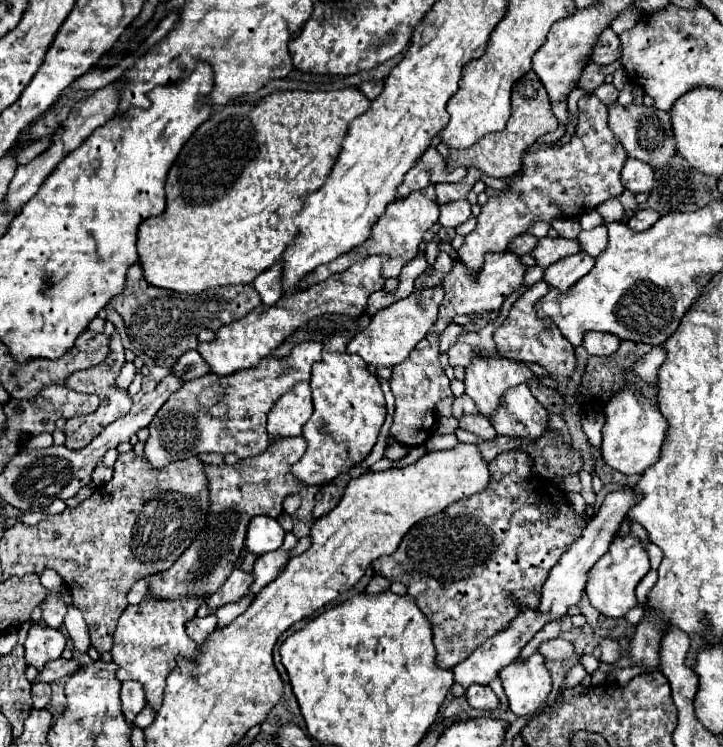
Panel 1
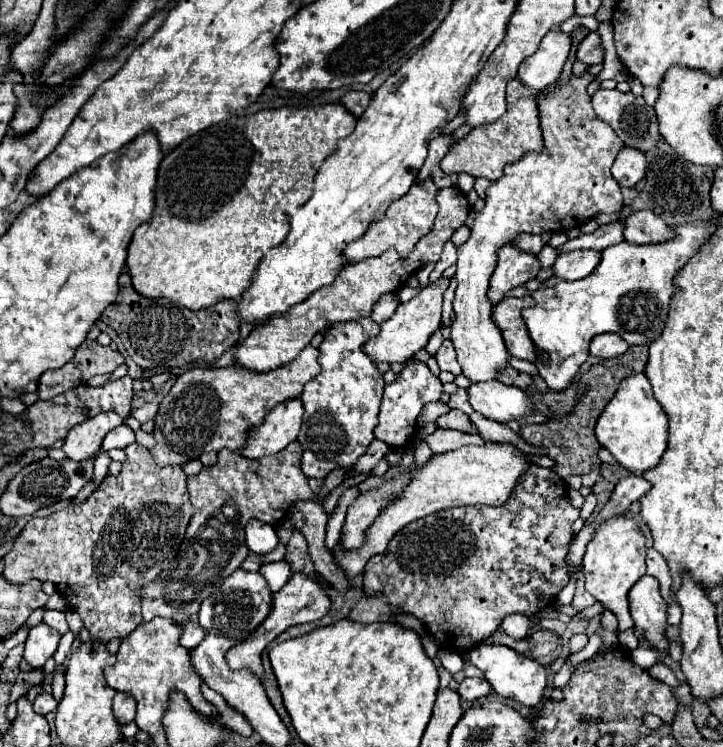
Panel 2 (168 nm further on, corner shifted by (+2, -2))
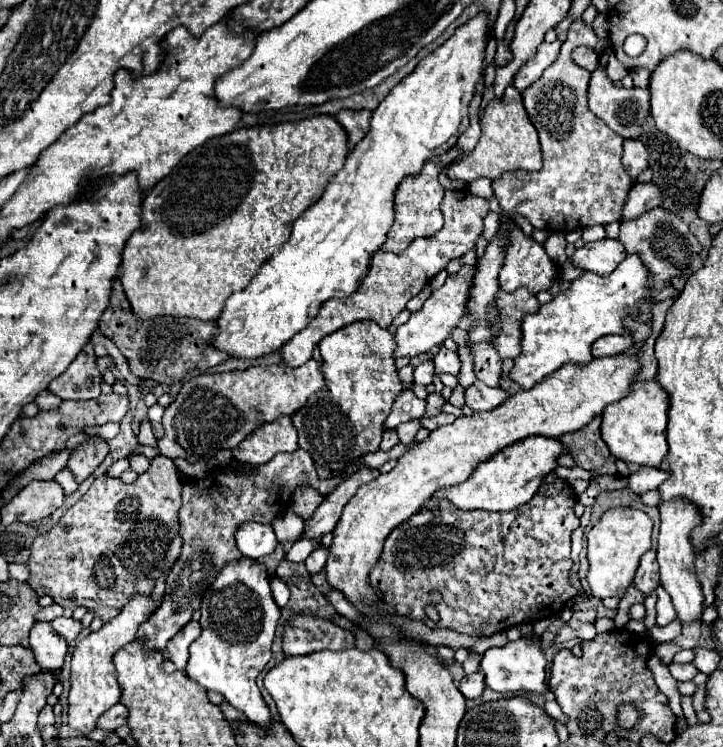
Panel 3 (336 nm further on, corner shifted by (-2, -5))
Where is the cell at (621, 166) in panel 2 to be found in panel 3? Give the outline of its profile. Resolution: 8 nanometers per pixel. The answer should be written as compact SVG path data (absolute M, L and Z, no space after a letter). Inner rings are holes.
M627 139L623 145L623 167L629 173L629 177L635 181L639 173L643 173L647 165L647 151L641 141Z

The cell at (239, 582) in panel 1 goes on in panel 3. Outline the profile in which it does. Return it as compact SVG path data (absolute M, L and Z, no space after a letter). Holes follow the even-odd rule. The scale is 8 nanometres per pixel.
M253 559L231 561L219 573L213 589L203 597L201 605L201 635L189 645L189 661L185 673L207 691L217 691L235 709L255 725L271 725L271 713L255 683L257 675L271 659L271 643L281 617L281 607L275 603L269 589L267 569Z

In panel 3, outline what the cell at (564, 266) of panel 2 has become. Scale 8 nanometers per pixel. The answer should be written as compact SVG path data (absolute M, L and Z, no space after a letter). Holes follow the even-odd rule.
M603 239L595 243L585 243L581 249L575 249L569 261L585 271L609 275L625 259L625 255L627 251L617 239Z

